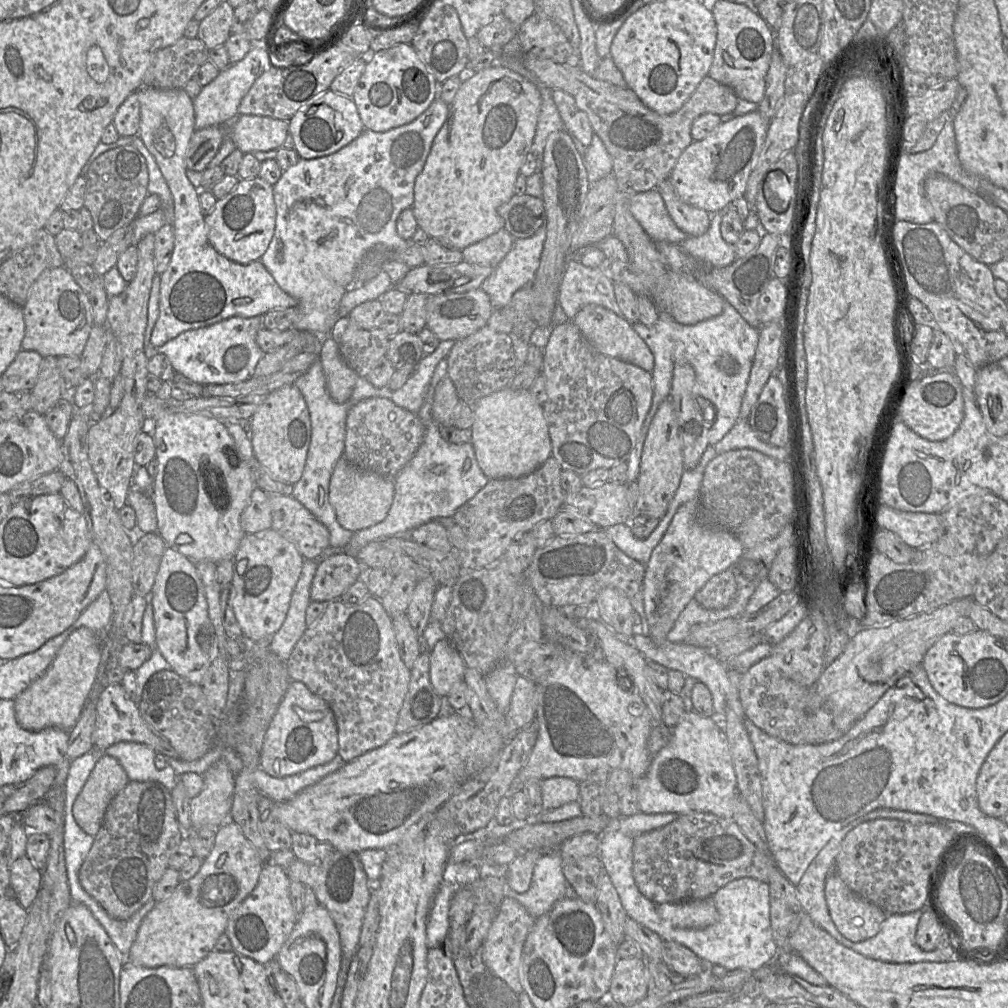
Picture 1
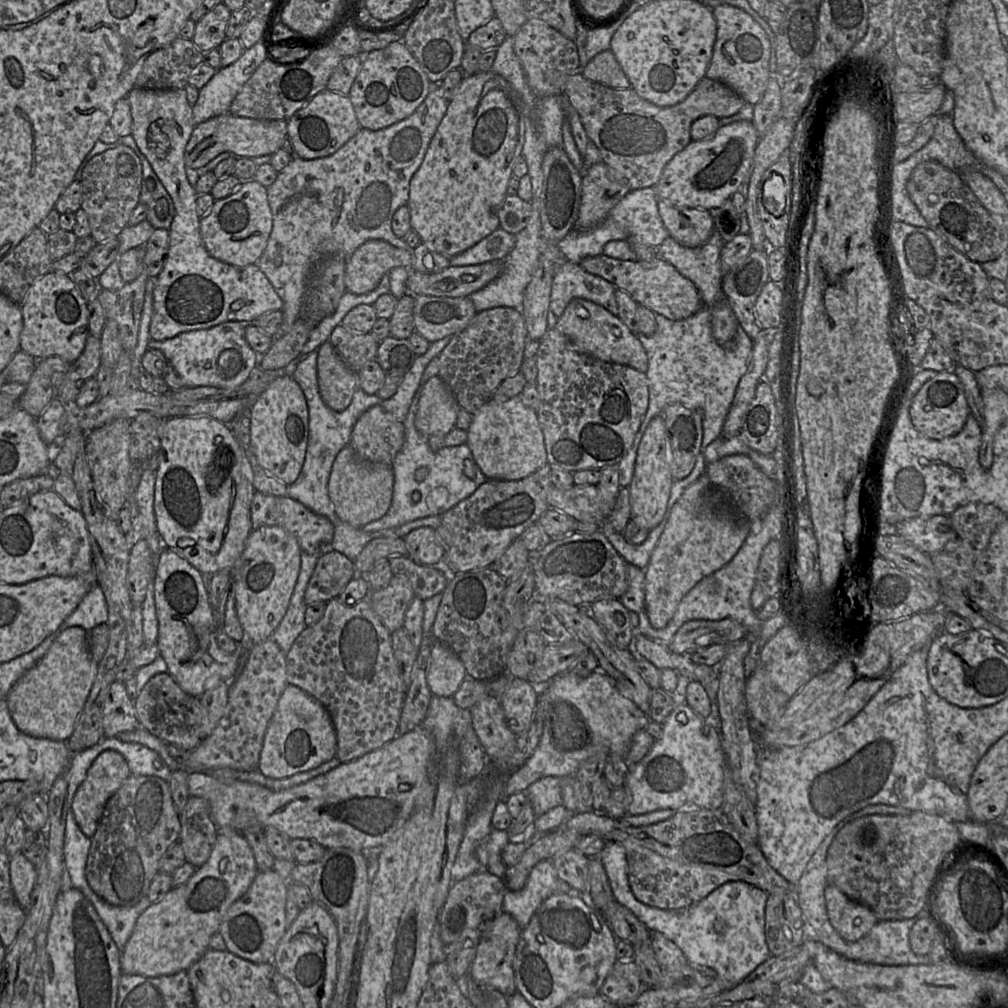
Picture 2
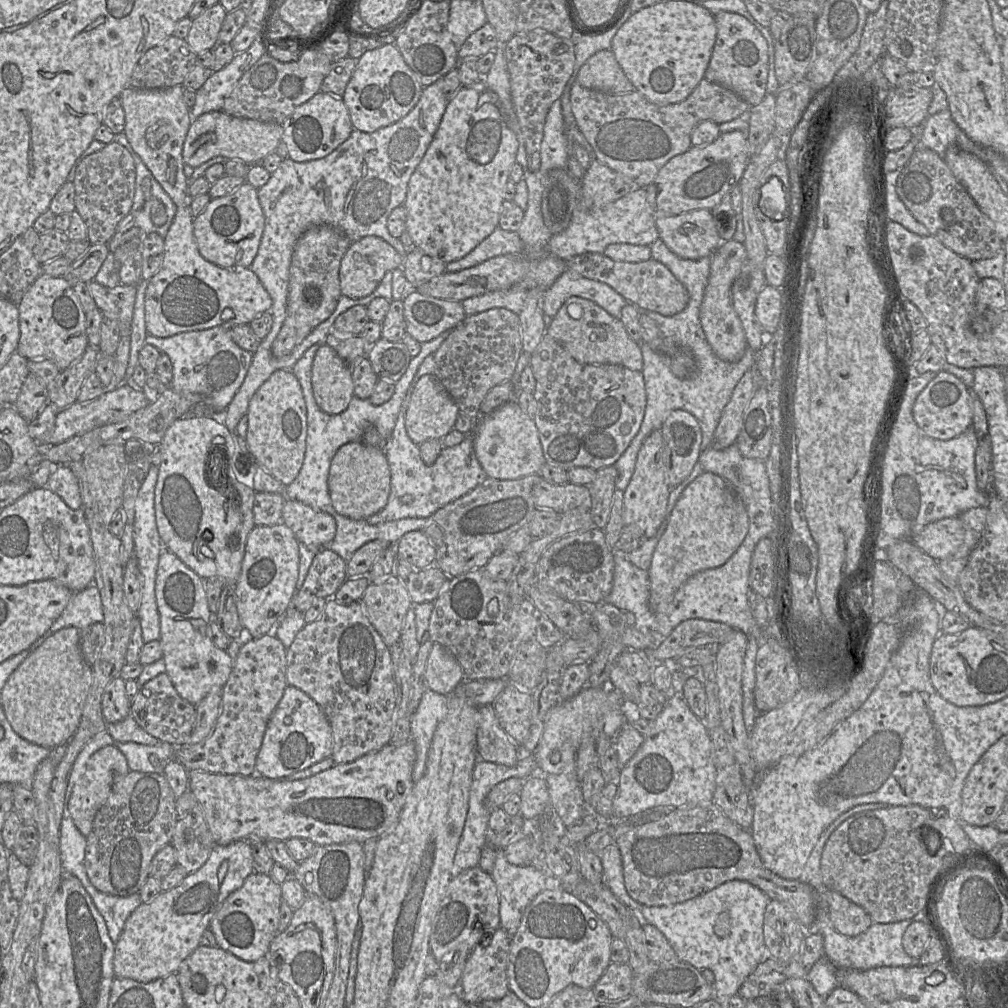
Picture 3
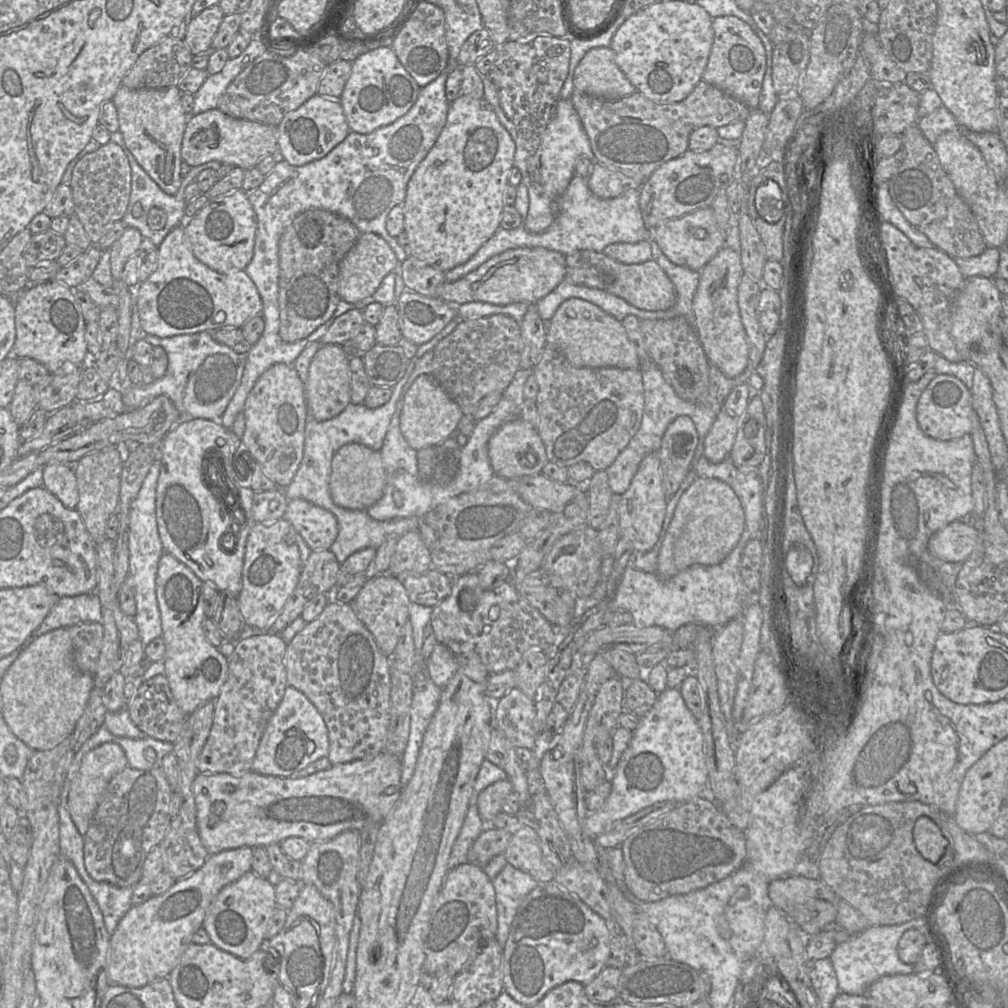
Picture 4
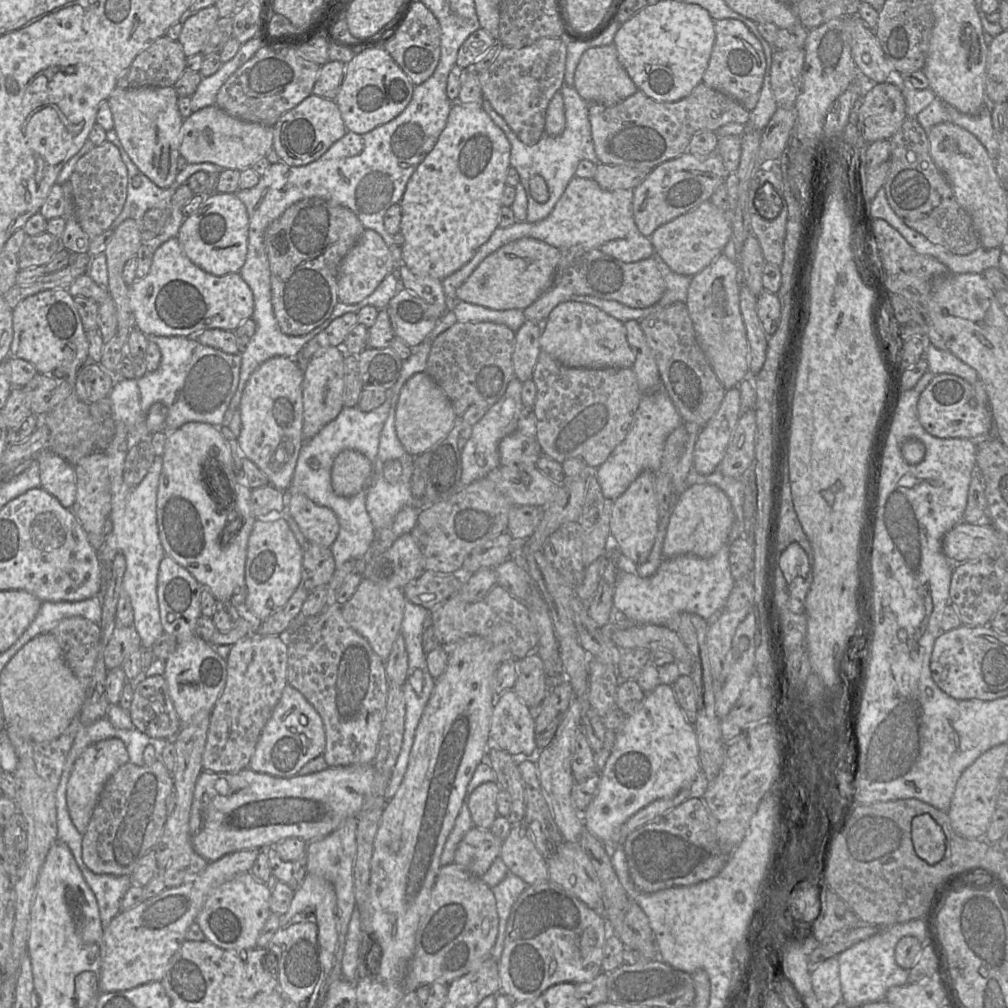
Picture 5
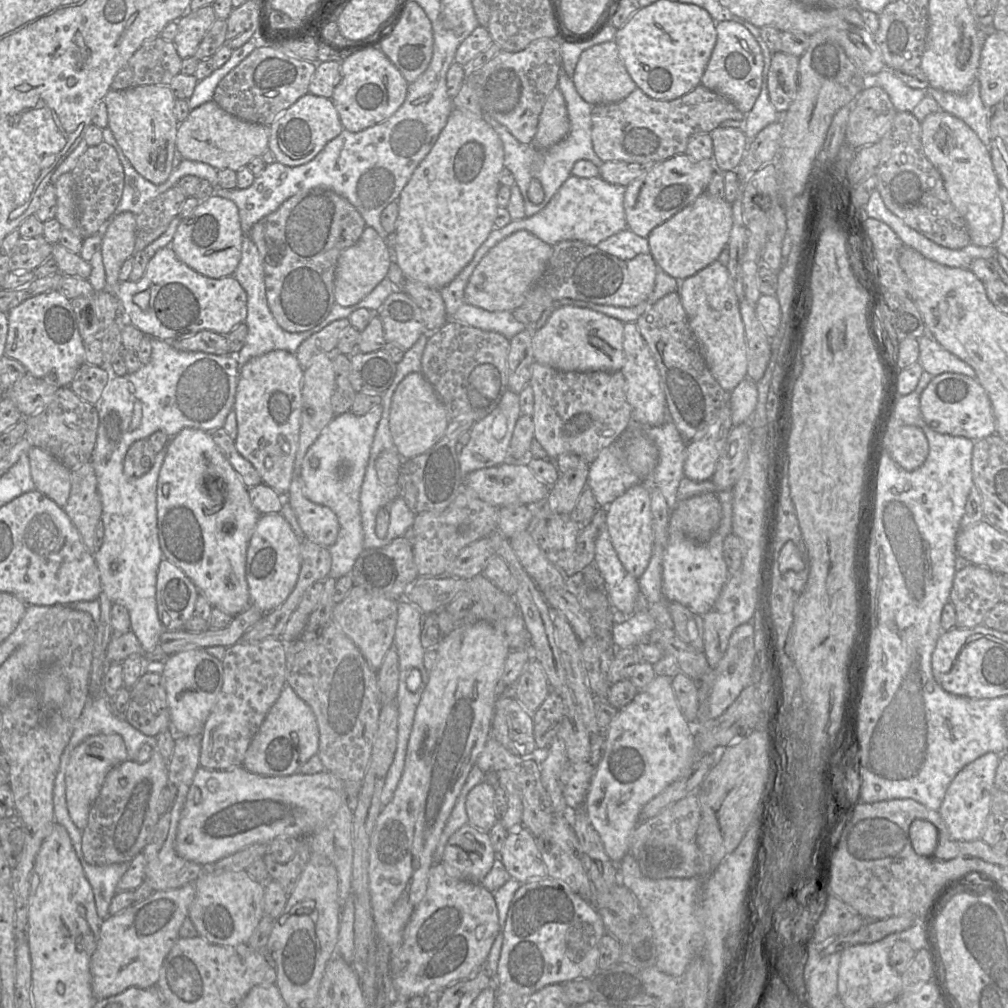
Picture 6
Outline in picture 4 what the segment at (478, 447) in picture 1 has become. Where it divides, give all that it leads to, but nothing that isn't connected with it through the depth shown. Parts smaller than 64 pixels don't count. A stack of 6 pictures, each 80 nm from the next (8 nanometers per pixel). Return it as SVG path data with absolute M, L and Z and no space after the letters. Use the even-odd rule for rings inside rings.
M521 418L505 423L493 434L488 443L488 457L494 474L506 480L541 474L548 462L536 428Z

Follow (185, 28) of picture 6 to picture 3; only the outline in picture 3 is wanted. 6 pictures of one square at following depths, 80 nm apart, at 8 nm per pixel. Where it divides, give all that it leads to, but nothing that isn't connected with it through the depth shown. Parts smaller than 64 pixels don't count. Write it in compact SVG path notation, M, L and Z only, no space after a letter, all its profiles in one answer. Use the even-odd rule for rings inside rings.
M217 3L192 20L186 40L197 54L213 50L219 43L218 34L226 14L224 7Z

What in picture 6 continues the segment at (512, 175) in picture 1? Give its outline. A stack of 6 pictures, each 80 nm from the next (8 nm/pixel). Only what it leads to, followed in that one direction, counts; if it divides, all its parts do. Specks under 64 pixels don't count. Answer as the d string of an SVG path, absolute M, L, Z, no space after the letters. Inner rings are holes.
M453 109L450 113L447 123L440 132L435 144L430 152L424 157L417 168L414 170L411 178L400 193L397 200L398 217L396 220L396 245L392 250L393 261L400 267L405 280L420 282L426 286L435 289L441 289L449 284L472 260L477 249L488 238L490 232L494 229L494 221L497 214L497 193L501 186L499 178L504 168L504 149L498 134L481 117Z

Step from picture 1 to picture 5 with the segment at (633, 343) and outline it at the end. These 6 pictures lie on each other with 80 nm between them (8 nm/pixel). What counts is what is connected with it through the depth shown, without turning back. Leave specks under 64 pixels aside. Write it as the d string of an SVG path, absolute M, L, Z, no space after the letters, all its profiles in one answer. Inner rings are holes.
M576 301L562 302L550 312L542 324L540 347L570 368L631 368L635 362L624 323L593 305Z

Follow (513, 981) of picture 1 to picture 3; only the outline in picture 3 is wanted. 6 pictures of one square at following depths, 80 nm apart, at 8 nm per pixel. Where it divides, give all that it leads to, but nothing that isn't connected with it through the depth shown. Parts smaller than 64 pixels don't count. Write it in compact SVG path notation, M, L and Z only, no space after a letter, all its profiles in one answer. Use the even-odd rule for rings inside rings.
M498 927L491 933L488 946L479 943L470 953L460 979L459 993L469 1005L476 1007L485 1001L500 1001L510 991L507 978L507 961L511 937Z

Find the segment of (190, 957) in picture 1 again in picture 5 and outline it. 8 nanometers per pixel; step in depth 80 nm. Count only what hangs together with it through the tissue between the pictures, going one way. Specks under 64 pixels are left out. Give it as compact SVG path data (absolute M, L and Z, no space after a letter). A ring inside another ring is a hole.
M247 849L226 854L214 862L209 862L200 874L183 884L174 888L166 888L157 896L144 900L128 910L122 910L104 929L98 981L100 992L126 991L151 982L161 981L170 959L186 941L186 932L194 922L196 923L196 917L210 893L235 876L250 872L261 850L266 849Z

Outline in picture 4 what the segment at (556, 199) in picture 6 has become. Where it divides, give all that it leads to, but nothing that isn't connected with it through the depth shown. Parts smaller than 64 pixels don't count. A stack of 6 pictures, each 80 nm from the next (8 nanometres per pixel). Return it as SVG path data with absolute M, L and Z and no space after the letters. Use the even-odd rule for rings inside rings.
M574 175L565 192L555 202L555 217L541 233L531 233L523 226L515 229L499 228L464 264L445 272L445 281L454 282L472 272L488 259L509 249L541 247L568 255L579 250L602 252L612 243L639 242L652 239L652 231L644 225L639 208L639 189L631 189L610 199L595 196L589 189L587 177Z

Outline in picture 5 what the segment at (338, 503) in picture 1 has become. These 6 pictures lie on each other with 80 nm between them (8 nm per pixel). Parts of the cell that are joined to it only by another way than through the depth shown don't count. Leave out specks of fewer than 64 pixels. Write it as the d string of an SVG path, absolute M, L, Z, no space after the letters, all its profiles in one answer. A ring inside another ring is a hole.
M356 450L341 451L333 462L331 483L336 495L352 497L367 490L374 463Z

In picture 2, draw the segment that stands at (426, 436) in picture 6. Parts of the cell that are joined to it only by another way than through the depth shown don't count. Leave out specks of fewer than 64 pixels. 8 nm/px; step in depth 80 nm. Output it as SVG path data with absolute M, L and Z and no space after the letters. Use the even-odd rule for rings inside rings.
M433 376L427 380L421 392L414 424L417 431L430 437L435 433L447 435L455 426L460 406L452 391L440 376Z

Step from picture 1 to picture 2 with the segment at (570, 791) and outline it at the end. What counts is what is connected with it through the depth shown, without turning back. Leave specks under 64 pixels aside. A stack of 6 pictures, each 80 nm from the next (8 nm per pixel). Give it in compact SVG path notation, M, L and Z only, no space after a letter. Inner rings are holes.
M542 777L532 783L525 793L536 817L563 803L560 777Z

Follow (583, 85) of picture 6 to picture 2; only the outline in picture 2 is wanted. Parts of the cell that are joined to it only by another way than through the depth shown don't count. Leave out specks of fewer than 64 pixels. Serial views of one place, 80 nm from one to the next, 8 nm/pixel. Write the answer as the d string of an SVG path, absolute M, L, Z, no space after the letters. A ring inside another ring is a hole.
M610 49L595 55L582 67L581 73L591 81L611 88L630 88L631 84Z

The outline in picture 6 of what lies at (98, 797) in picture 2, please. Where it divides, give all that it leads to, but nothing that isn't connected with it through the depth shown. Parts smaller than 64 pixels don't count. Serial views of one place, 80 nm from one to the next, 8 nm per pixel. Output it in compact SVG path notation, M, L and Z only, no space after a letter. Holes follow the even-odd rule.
M119 734L89 736L72 750L65 773L66 805L71 820L80 831L87 825L89 811L99 795L107 773L127 759L126 746Z

